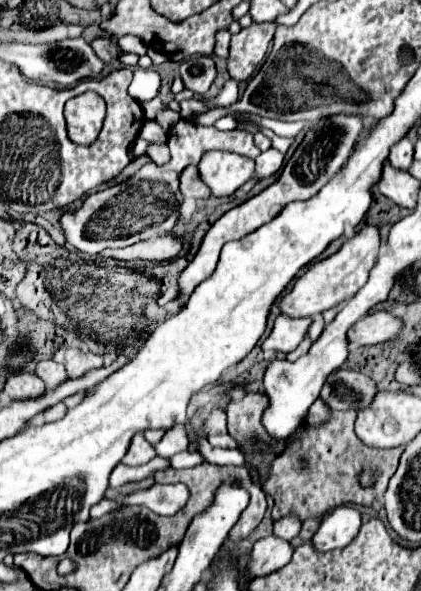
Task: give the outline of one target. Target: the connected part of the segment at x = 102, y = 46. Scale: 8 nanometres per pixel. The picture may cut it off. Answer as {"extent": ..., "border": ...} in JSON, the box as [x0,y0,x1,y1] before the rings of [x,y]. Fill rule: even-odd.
{"extent":[91,35,111,63],"border":[[[105,35],[105,37],[99,37],[99,39],[95,39],[93,43],[91,43],[91,47],[93,47],[93,51],[97,51],[97,55],[105,61],[105,63],[109,63],[111,61],[111,51],[109,51],[109,45],[111,45],[111,39]]]}

